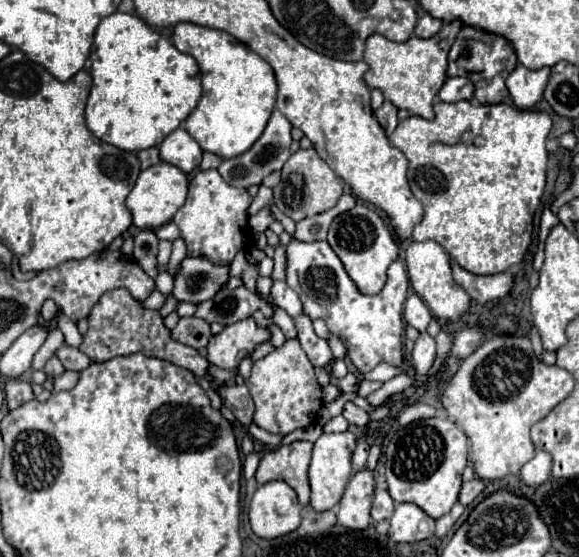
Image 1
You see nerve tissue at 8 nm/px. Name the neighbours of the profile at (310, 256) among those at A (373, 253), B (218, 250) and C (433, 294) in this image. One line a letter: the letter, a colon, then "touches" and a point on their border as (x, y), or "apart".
A: touches (352, 279)
B: apart
C: touches (407, 275)

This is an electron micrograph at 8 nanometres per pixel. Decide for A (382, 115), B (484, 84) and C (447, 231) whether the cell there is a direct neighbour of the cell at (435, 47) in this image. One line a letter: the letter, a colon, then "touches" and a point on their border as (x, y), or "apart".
A: touches (392, 103)
B: touches (449, 50)
C: touches (426, 118)

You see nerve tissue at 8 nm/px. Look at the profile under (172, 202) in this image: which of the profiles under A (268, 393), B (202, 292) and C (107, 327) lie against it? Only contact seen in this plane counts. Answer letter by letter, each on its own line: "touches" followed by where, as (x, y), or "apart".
A: apart
B: apart
C: apart

